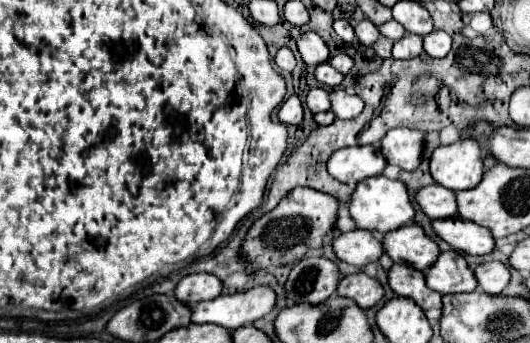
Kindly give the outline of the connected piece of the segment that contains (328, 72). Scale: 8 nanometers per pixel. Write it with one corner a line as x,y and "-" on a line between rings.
321,63
315,69
315,79
325,87
337,87
337,85
341,85
343,75
337,69
333,69
329,63

